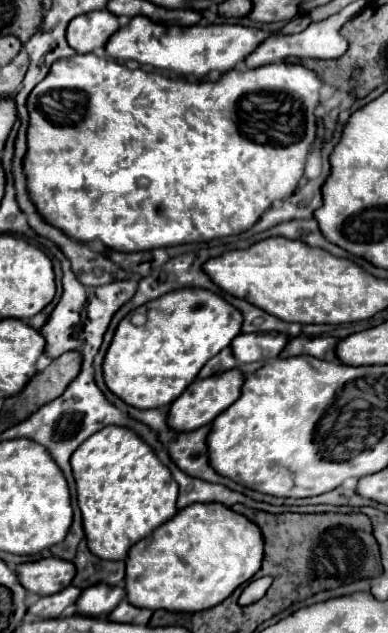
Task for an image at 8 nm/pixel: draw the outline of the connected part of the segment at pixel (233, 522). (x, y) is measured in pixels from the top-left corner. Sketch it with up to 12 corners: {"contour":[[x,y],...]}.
{"contour":[[229,507],[177,511],[127,555],[127,601],[197,613],[261,567]]}

